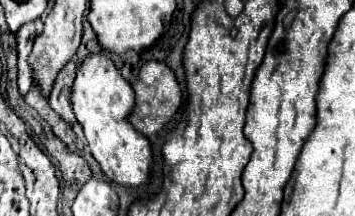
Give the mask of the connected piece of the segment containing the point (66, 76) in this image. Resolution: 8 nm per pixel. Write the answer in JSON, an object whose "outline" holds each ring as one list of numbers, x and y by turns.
{"outline":[[71,59,71,63,67,63,61,71,57,81,53,83,53,91,49,95,49,103,51,107,71,125,77,123,73,107,71,107,71,87,73,87,73,79,75,79,75,61]]}

